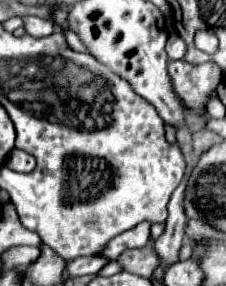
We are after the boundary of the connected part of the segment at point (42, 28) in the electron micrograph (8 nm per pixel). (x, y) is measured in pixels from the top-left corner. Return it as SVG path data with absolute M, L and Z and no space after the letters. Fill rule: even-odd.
M37 16L23 17L23 26L26 33L35 38L41 38L52 34L55 26L52 21Z

